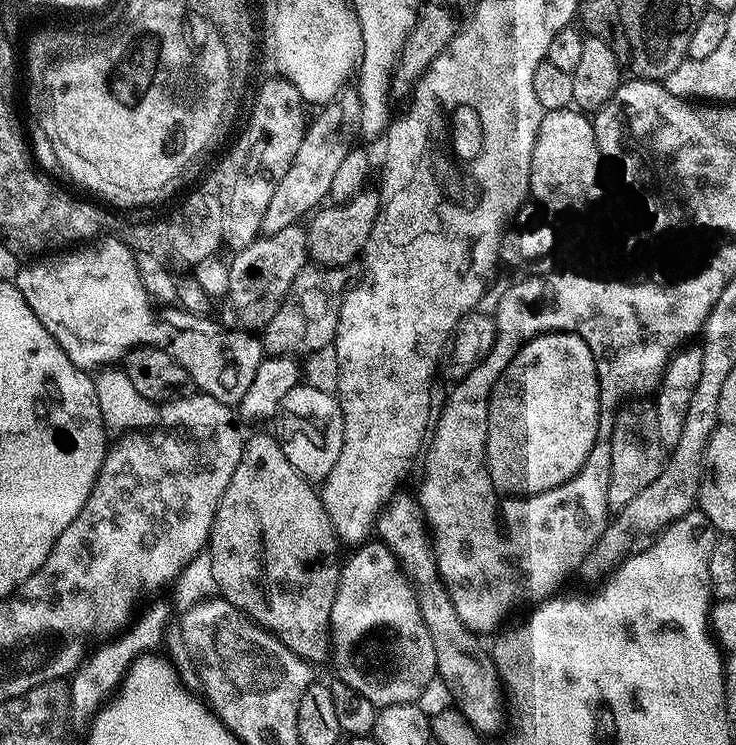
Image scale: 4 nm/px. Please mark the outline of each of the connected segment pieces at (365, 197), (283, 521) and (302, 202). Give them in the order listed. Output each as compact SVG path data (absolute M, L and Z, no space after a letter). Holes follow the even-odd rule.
M368 186L364 191L354 194L354 198L350 198L345 204L329 203L321 207L306 224L309 257L317 265L330 268L352 264L355 256L357 259L363 253L370 238L370 230L374 230L374 222L380 213L381 203L382 197L379 191L375 187Z
M260 432L257 436L249 435L244 441L244 453L234 470L234 478L230 478L230 486L222 494L218 502L216 517L212 523L212 535L206 545L206 553L210 558L211 569L214 570L216 591L223 599L243 612L255 624L271 632L281 640L294 654L313 666L319 666L330 656L331 607L334 606L335 595L338 594L341 568L328 568L332 560L324 556L324 548L332 548L328 544L332 536L328 536L328 523L332 517L324 509L324 502L319 491L316 492L309 480L286 458L284 444L275 435ZM248 522L258 532L258 574L254 578L238 578L240 554L246 552L246 528Z
M352 86L343 92L337 104L328 108L322 117L315 115L311 117L305 137L302 138L302 146L298 146L298 154L294 154L289 170L283 175L274 189L274 194L271 195L266 214L262 214L260 231L263 235L278 234L278 230L286 230L286 226L300 224L305 217L315 213L328 200L330 182L353 143L346 124L352 125L352 128L360 125L359 94Z

